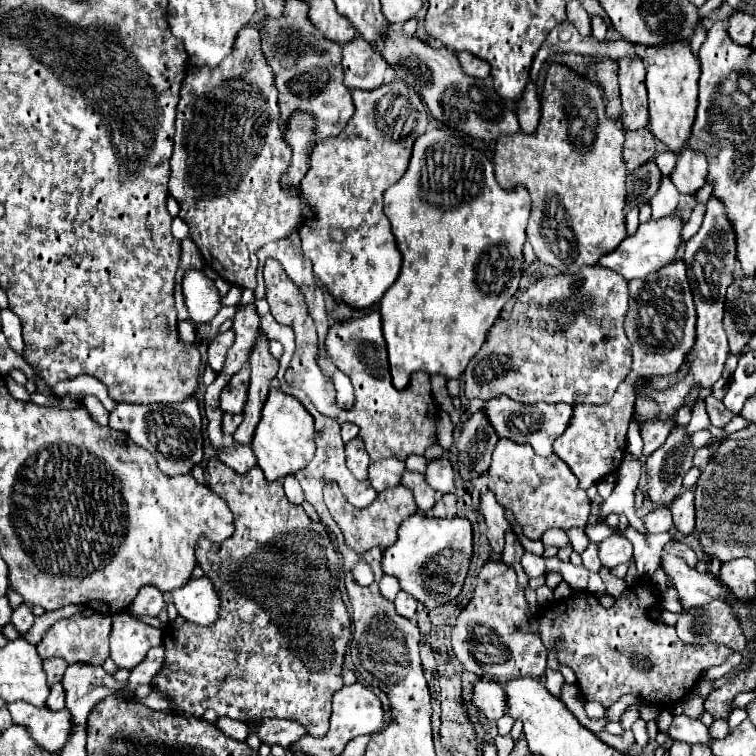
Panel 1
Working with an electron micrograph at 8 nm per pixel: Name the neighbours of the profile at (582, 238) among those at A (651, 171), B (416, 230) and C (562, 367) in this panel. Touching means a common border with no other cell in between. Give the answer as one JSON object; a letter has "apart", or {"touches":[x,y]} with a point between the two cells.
{"A":{"touches":[626,187]},"B":{"touches":[513,189]},"C":{"touches":[577,271]}}

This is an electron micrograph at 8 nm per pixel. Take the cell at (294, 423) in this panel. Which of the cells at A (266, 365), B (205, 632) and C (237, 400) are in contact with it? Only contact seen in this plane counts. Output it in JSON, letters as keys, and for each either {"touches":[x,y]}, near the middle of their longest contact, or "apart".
{"A":{"touches":[260,417]},"B":{"touches":[266,478]},"C":"apart"}

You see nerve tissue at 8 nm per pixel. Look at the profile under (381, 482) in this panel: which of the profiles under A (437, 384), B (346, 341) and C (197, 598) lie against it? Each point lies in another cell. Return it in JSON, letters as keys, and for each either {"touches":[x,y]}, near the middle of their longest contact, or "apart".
{"A":"apart","B":{"touches":[389,457]},"C":"apart"}

